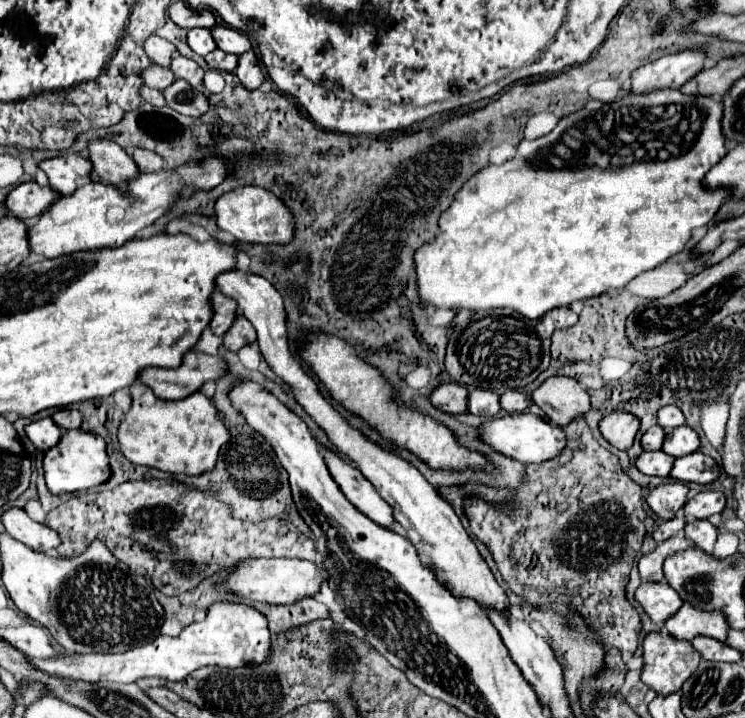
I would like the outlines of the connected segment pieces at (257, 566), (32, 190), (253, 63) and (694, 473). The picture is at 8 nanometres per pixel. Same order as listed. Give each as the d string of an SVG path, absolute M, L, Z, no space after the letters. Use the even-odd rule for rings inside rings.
M259 558L239 562L235 572L225 578L219 586L225 586L233 592L239 592L247 600L261 600L269 604L295 604L303 598L311 598L319 592L327 580L327 570L321 564L309 560L291 560L291 558Z
M35 180L23 182L17 188L11 190L11 194L5 200L5 208L11 216L19 220L31 220L43 214L55 200L55 192L51 188L41 188Z
M253 50L245 52L239 56L239 66L237 66L237 76L241 80L241 84L249 90L255 90L261 86L263 82L263 72L261 72L261 64L255 56Z
M697 450L693 454L677 458L669 476L673 476L675 480L681 480L681 482L711 484L721 476L721 468L711 456L705 456L703 452Z

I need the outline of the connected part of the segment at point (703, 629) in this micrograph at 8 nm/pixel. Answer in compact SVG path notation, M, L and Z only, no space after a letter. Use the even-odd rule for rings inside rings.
M683 604L679 608L679 612L673 614L665 622L665 626L667 626L669 634L673 634L675 638L681 638L681 640L691 640L699 634L705 634L705 636L725 642L727 632L729 632L729 622L723 612L719 612L719 610L705 612L695 606L689 606L689 604Z

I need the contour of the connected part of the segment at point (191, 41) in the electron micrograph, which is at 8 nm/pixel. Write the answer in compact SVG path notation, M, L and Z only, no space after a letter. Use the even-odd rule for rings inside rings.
M193 28L187 34L187 44L191 46L191 50L199 56L207 56L209 52L213 52L217 48L211 28Z

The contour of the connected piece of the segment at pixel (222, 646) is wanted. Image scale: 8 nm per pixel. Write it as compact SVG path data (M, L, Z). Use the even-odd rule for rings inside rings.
M223 600L223 602L211 604L205 620L185 626L179 636L159 634L151 644L137 646L137 648L131 648L131 650L121 652L121 654L79 654L75 660L73 658L49 658L49 660L29 658L29 660L33 662L33 666L37 666L37 668L41 668L49 674L57 674L61 678L81 678L85 682L105 682L107 680L107 682L129 684L129 682L137 682L139 678L145 678L145 676L177 682L177 680L183 680L193 670L197 670L201 666L209 666L209 664L225 666L225 668L239 668L239 666L245 666L245 664L261 664L269 658L269 648L271 648L271 640L269 640L267 618L259 610L255 610L253 606L247 606L243 602Z

